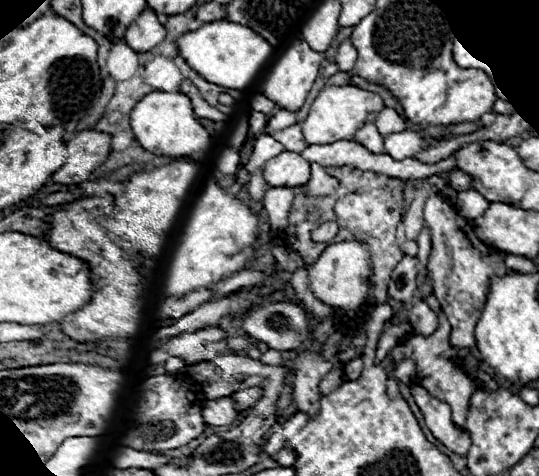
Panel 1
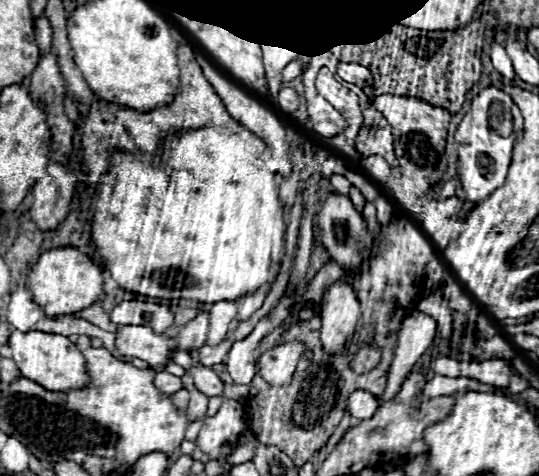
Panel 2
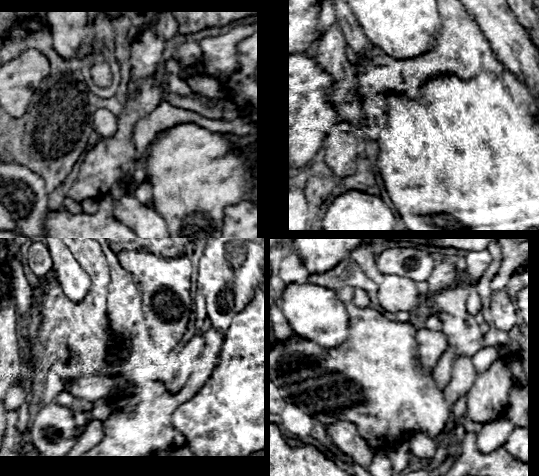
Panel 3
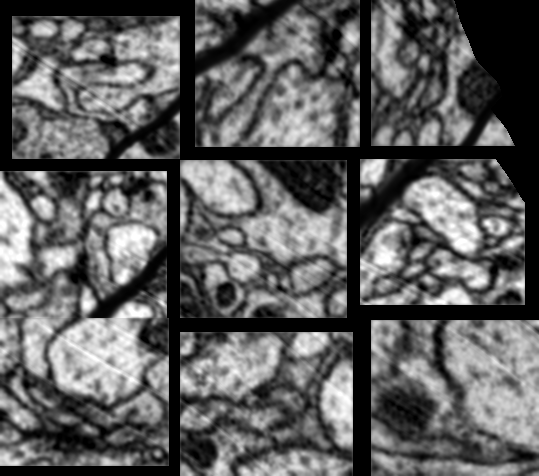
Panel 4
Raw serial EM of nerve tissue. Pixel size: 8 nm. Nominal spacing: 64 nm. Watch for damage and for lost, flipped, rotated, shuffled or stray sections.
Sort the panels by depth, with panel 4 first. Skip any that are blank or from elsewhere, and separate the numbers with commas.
4, 3, 2, 1

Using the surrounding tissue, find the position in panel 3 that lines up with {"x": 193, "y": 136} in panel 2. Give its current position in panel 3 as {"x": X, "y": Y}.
{"x": 463, "y": 89}

